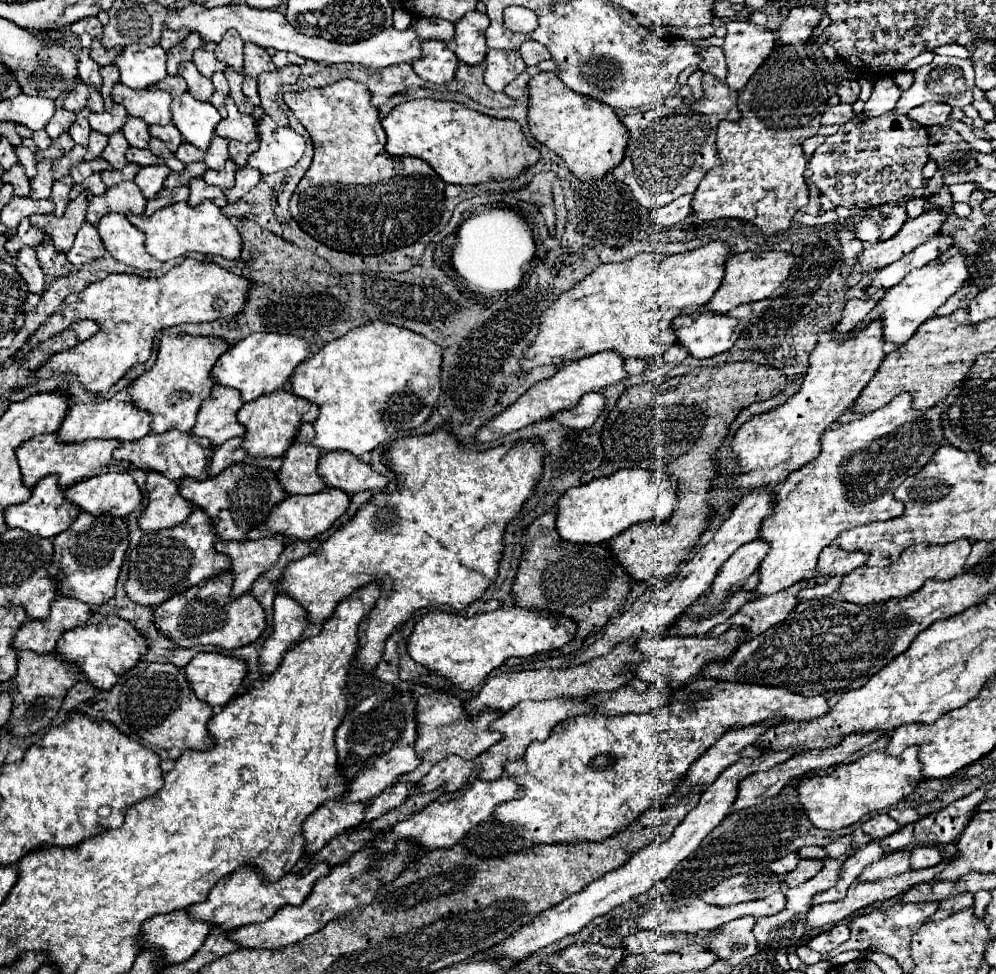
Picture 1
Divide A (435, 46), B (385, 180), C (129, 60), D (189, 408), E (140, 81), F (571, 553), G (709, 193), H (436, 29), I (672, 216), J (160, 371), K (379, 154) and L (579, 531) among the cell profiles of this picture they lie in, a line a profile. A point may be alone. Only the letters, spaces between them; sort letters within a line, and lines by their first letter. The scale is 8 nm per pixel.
A
B K
C E
D J
F
G
H
I
L

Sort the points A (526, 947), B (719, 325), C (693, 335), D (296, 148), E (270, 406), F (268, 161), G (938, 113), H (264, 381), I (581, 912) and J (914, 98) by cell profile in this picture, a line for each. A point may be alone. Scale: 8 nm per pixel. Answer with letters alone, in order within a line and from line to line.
A I
B C
D F
E
G
H
J

